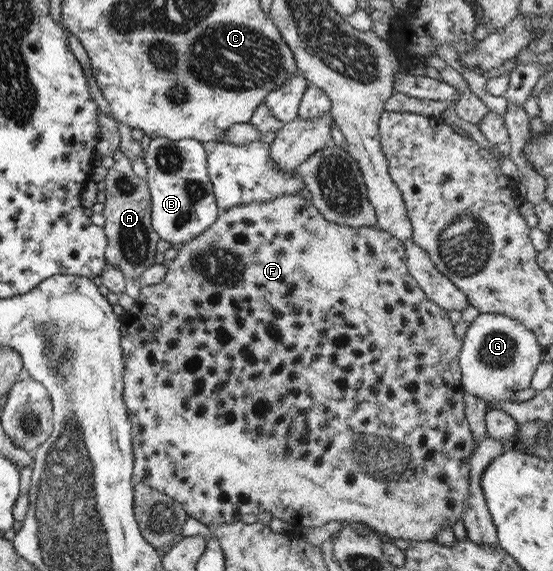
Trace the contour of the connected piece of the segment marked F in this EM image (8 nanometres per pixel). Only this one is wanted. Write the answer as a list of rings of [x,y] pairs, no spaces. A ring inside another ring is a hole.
[[[297,193],[294,195],[281,195],[274,199],[262,203],[241,204],[223,211],[217,215],[215,222],[206,228],[199,236],[193,238],[189,242],[182,245],[181,249],[177,250],[177,255],[168,261],[166,273],[163,280],[153,285],[141,285],[139,295],[135,299],[133,306],[127,315],[120,316],[120,347],[122,352],[122,361],[124,362],[122,381],[123,381],[123,402],[127,411],[127,418],[131,425],[131,446],[133,451],[133,468],[132,478],[134,482],[145,483],[148,487],[161,491],[169,496],[175,502],[179,502],[187,517],[191,517],[197,522],[212,528],[217,525],[227,525],[240,521],[245,514],[257,515],[261,512],[268,512],[271,517],[275,517],[289,526],[295,527],[319,527],[332,521],[341,521],[346,524],[364,524],[367,525],[372,532],[375,532],[386,539],[403,539],[404,541],[435,541],[437,533],[441,527],[451,527],[455,521],[463,517],[464,496],[468,496],[468,474],[470,474],[470,466],[468,460],[474,449],[474,440],[469,431],[467,421],[465,420],[465,402],[463,401],[464,390],[462,389],[460,378],[461,371],[458,367],[458,354],[461,348],[461,339],[453,334],[453,328],[449,323],[447,311],[444,311],[438,304],[429,300],[425,293],[419,288],[415,279],[408,273],[406,267],[406,254],[404,244],[391,236],[388,232],[375,227],[359,227],[351,228],[340,224],[332,223],[325,220],[321,213],[309,203],[309,199],[303,198]],[[343,430],[347,432],[347,440],[343,440],[345,444],[307,444],[307,442],[341,442],[341,438],[345,438]],[[367,438],[371,442],[379,440],[379,442],[387,442],[387,450],[391,454],[401,454],[401,458],[397,460],[387,460],[387,464],[391,462],[395,468],[399,470],[387,470],[387,478],[389,474],[395,476],[391,478],[393,482],[405,482],[405,480],[413,480],[413,490],[405,490],[405,492],[385,492],[389,494],[391,500],[379,502],[381,498],[381,490],[363,490],[363,492],[339,492],[343,490],[343,482],[341,476],[347,476],[349,480],[345,480],[345,488],[353,486],[353,478],[365,478],[365,488],[379,488],[381,484],[387,484],[389,480],[377,480],[373,476],[365,476],[365,468],[361,466],[359,460],[355,460],[357,452],[361,450],[361,446],[367,444]]]

